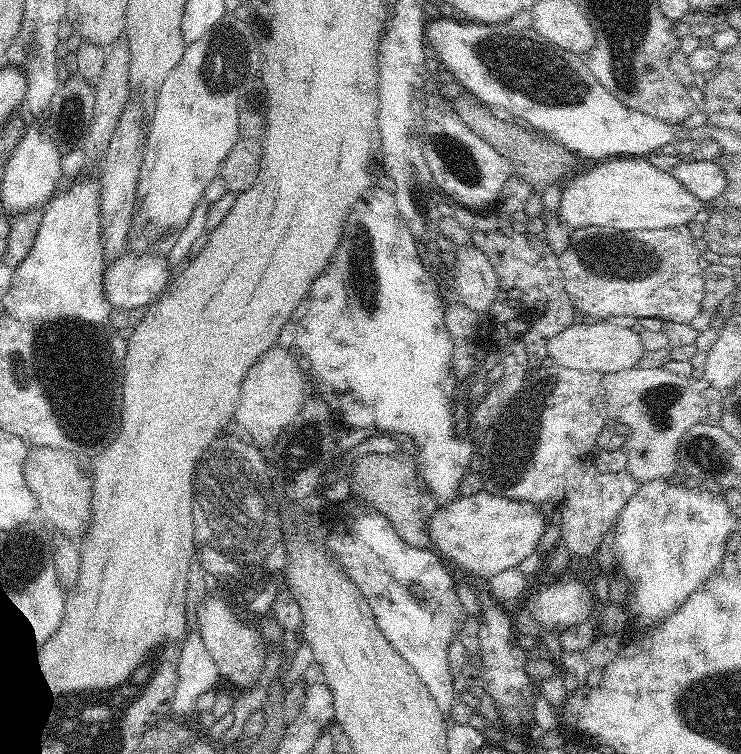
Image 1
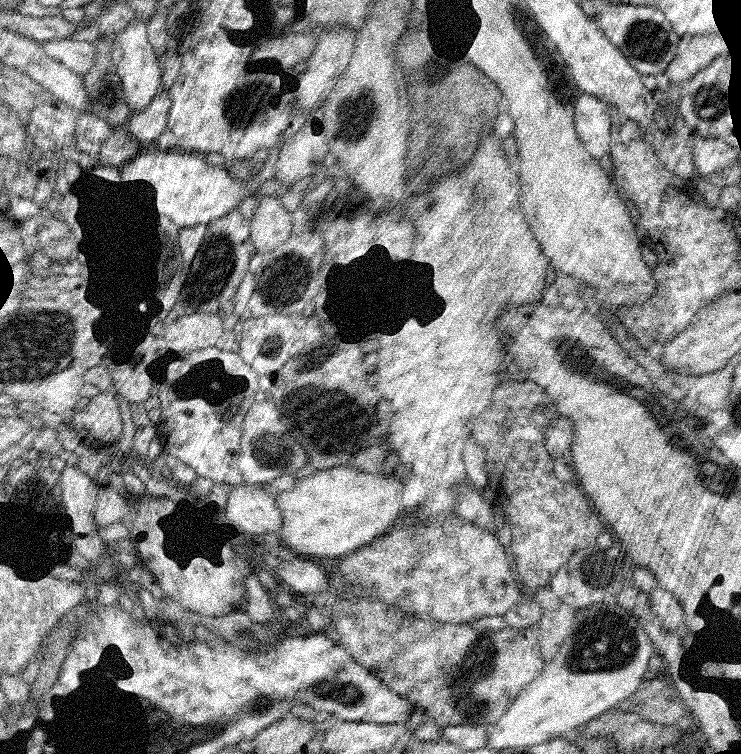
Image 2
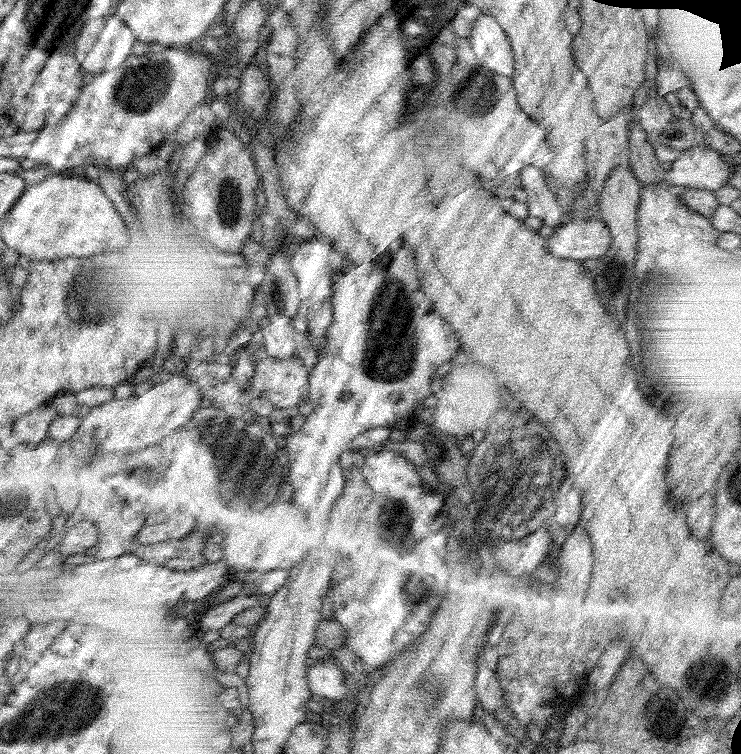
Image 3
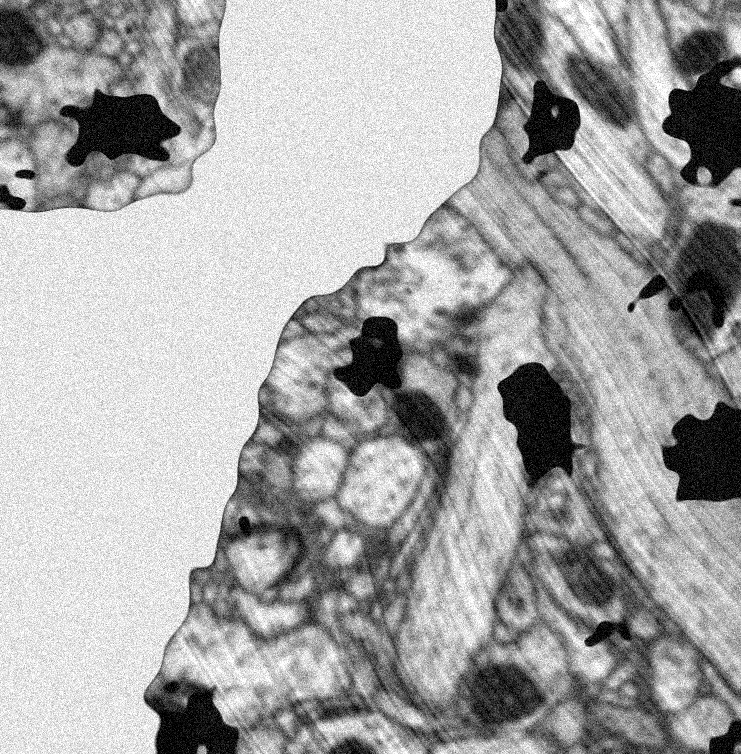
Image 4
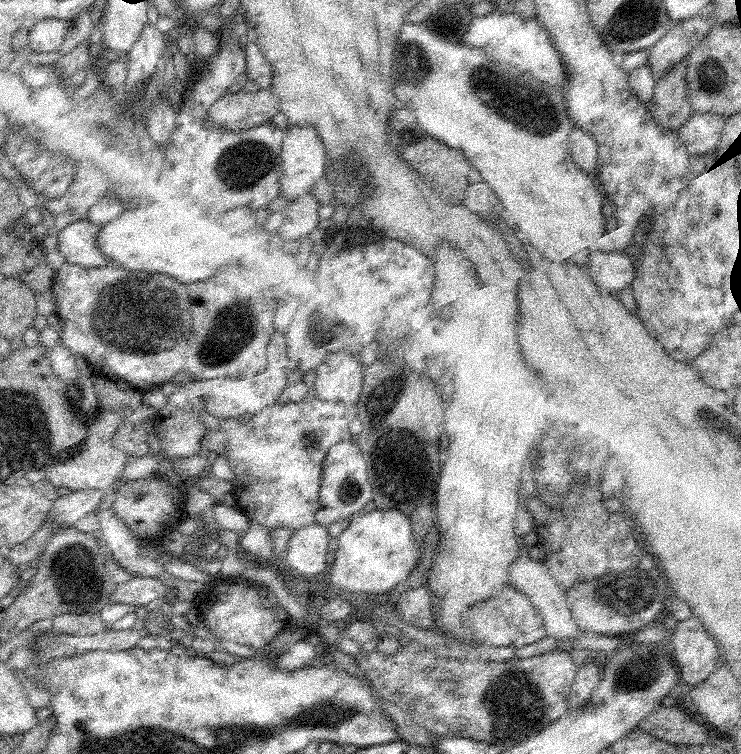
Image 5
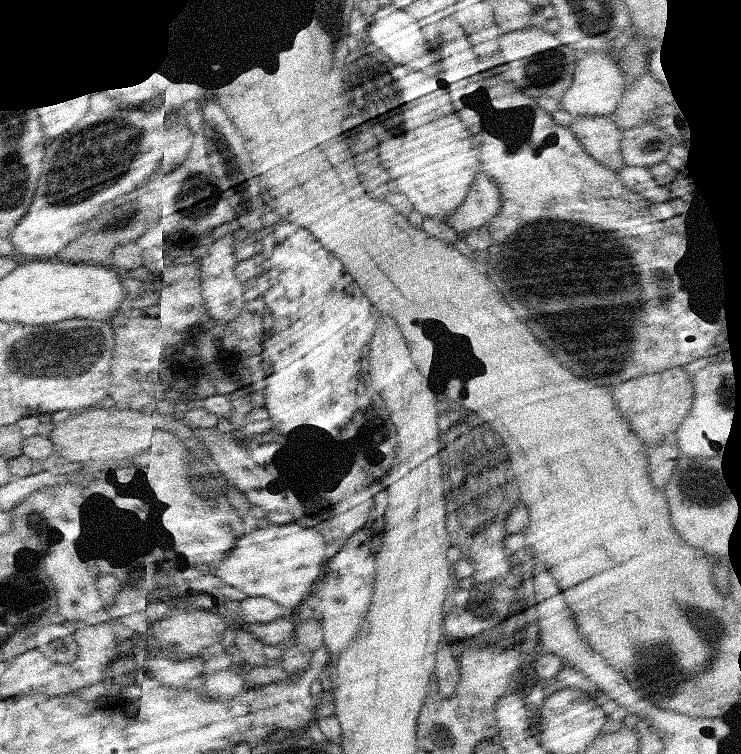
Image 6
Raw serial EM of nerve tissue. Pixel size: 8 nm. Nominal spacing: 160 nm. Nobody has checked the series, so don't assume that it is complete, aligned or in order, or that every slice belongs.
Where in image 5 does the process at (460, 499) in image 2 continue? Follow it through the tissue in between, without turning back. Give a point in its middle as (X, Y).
(531, 579)

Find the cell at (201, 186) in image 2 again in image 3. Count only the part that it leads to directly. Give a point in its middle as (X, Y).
(66, 216)

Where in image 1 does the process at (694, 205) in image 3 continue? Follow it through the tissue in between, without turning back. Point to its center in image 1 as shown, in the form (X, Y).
(21, 236)

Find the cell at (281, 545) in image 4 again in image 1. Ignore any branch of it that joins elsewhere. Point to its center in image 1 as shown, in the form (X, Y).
(559, 607)

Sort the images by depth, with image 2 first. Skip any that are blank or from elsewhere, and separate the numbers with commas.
2, 5, 4, 6, 1, 3

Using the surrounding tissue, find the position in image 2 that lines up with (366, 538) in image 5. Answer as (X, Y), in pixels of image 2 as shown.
(294, 500)

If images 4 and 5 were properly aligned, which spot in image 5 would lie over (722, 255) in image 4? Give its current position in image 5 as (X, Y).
(674, 247)

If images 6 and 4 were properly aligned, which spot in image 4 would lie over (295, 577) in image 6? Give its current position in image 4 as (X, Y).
(381, 495)

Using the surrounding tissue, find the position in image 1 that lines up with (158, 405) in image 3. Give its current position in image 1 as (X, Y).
(605, 349)

